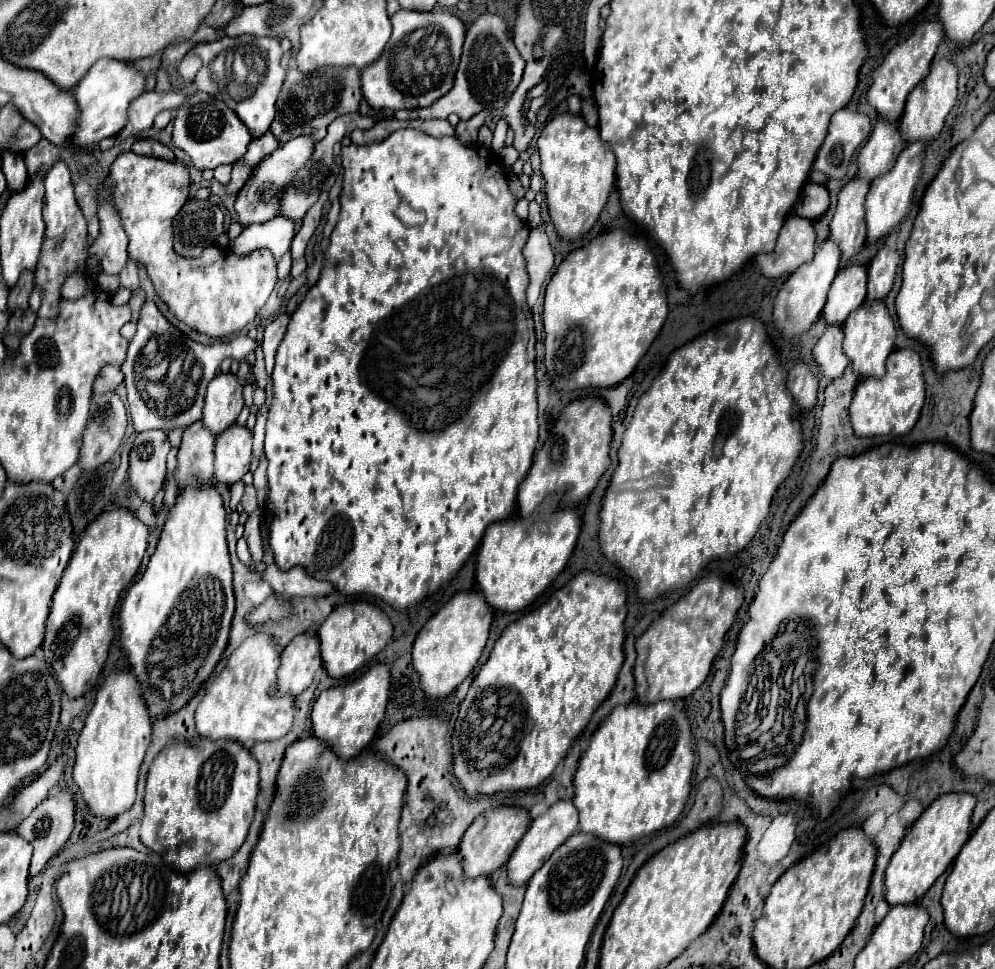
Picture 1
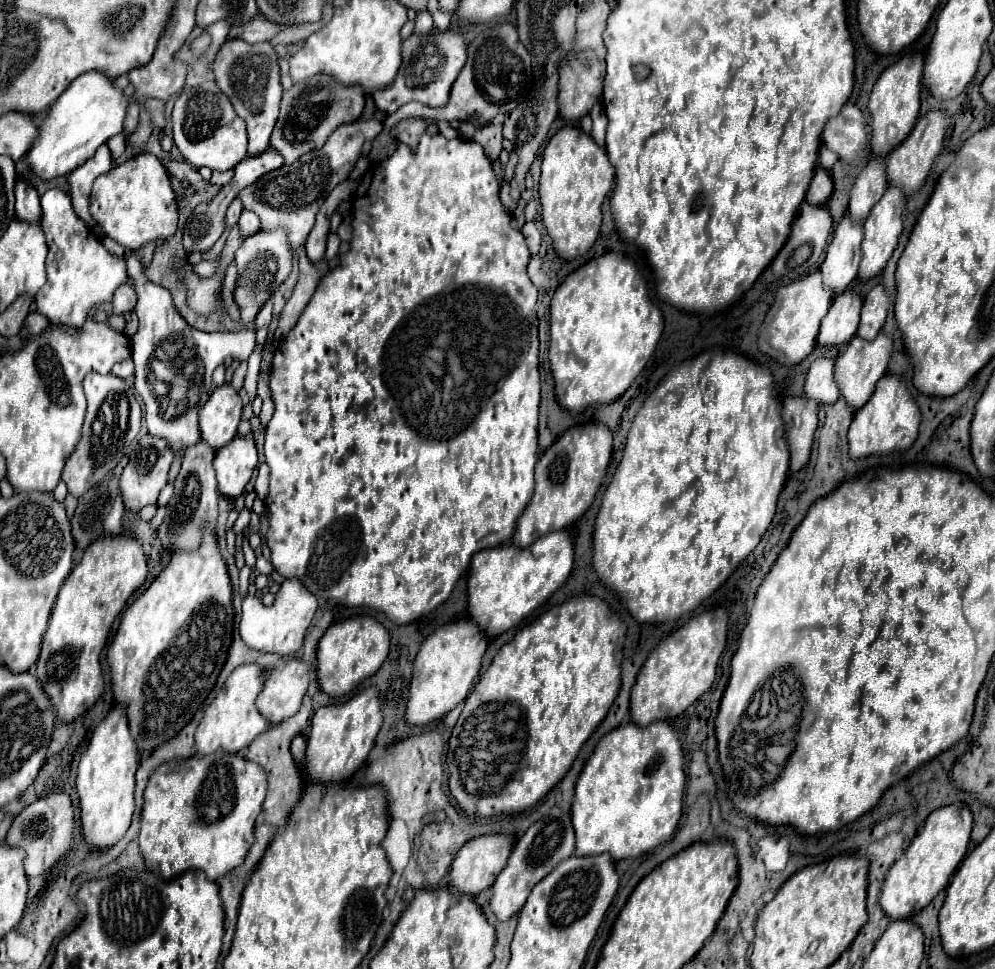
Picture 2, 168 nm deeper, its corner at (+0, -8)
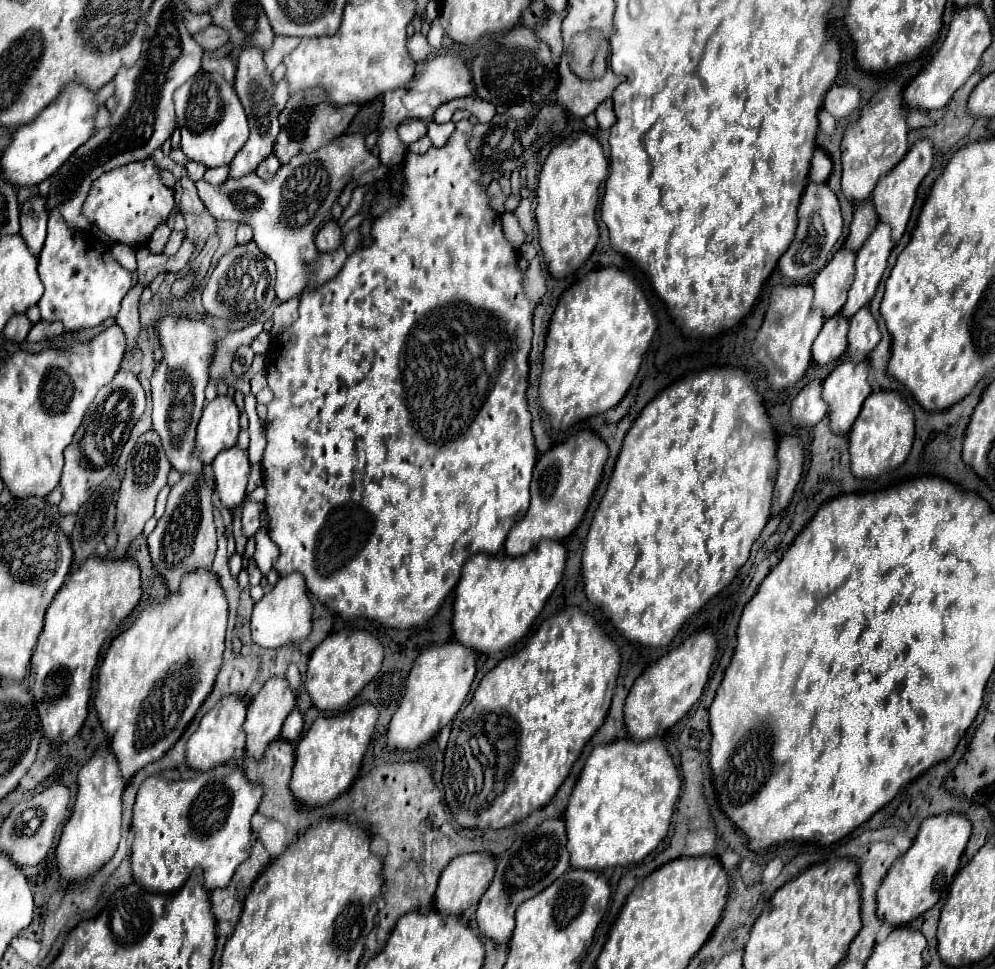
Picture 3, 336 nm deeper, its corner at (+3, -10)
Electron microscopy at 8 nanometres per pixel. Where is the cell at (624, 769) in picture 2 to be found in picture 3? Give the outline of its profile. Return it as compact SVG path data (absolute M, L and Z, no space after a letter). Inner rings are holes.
M658 736L634 742L630 738L596 746L574 786L570 804L564 812L570 866L584 870L604 870L608 866L628 866L644 860L668 834L674 804L680 794L680 778L672 756Z

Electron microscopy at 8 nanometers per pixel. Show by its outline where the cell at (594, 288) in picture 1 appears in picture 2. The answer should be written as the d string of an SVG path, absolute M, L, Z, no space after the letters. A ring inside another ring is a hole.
M615 252L595 256L571 272L555 290L549 314L555 396L569 412L617 400L645 368L663 332L663 314L649 300L639 268Z

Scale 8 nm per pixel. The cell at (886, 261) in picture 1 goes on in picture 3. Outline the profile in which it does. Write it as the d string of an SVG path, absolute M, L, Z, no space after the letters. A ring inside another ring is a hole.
M868 306L856 312L856 316L850 320L850 332L848 332L848 350L846 356L850 360L868 360L870 352L880 342L880 330L876 320L872 318Z

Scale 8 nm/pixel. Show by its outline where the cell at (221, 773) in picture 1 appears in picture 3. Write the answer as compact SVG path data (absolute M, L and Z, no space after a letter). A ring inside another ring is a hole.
M234 764L196 774L192 780L174 780L152 774L140 786L132 814L132 878L150 892L178 892L194 868L204 870L208 892L226 888L236 868L250 856L250 818L258 810L262 790L246 780Z

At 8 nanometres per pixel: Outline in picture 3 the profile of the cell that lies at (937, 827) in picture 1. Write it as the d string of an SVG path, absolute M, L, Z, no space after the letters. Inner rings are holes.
M946 812L926 818L910 850L892 864L878 888L880 920L892 926L904 926L930 910L940 900L940 896L950 890L950 884L960 868L962 852L968 844L970 830L970 820L964 814Z

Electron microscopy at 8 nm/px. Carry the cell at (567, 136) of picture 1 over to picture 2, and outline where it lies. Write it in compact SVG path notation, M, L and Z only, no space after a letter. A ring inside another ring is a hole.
M575 128L559 130L543 150L541 164L541 218L553 238L553 246L563 260L583 256L599 236L601 206L613 188L615 168L607 160L603 148L599 148L589 134Z

